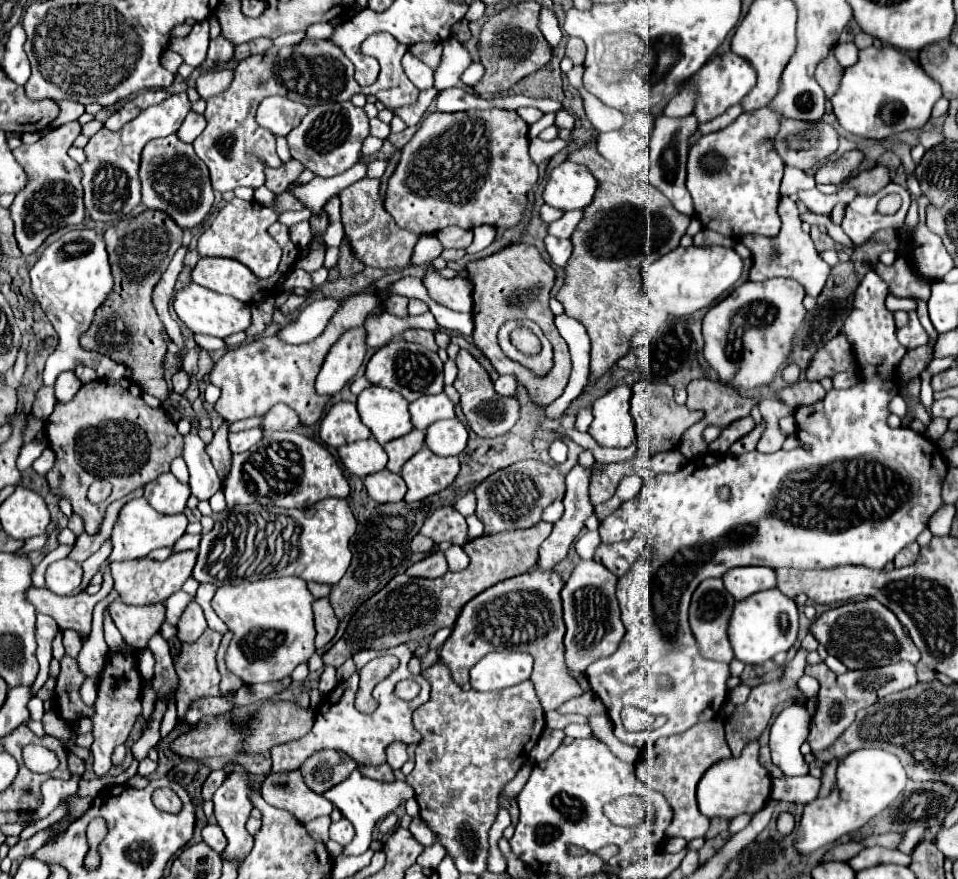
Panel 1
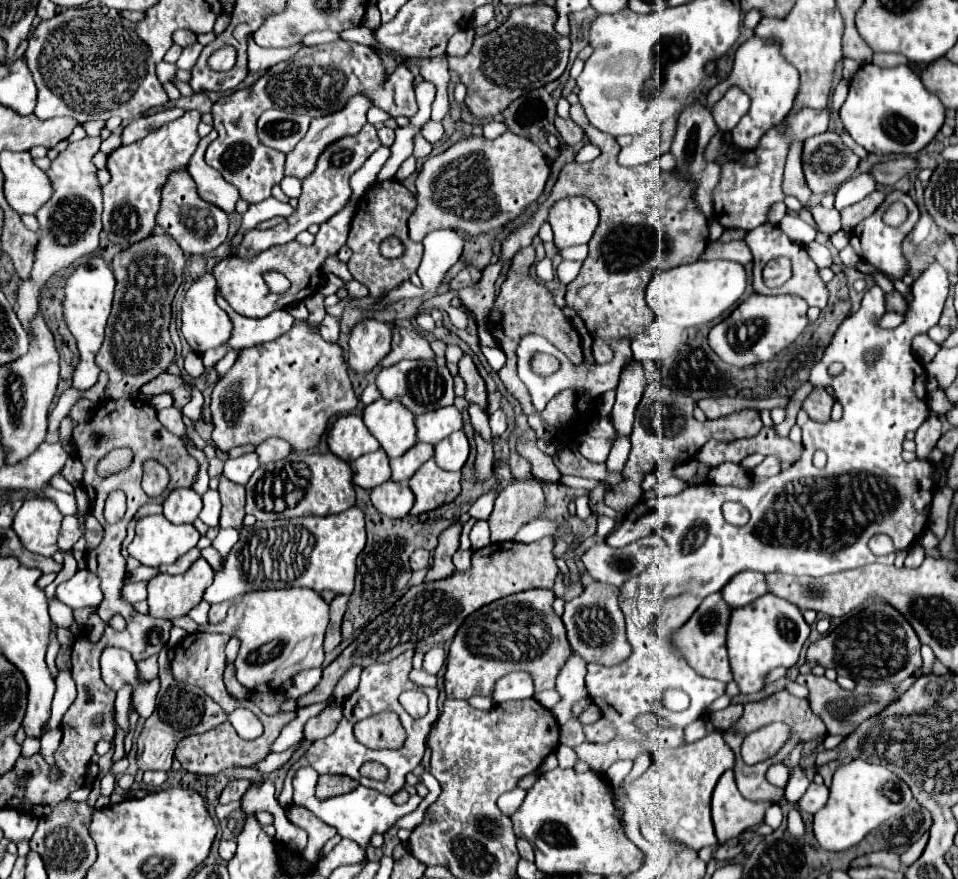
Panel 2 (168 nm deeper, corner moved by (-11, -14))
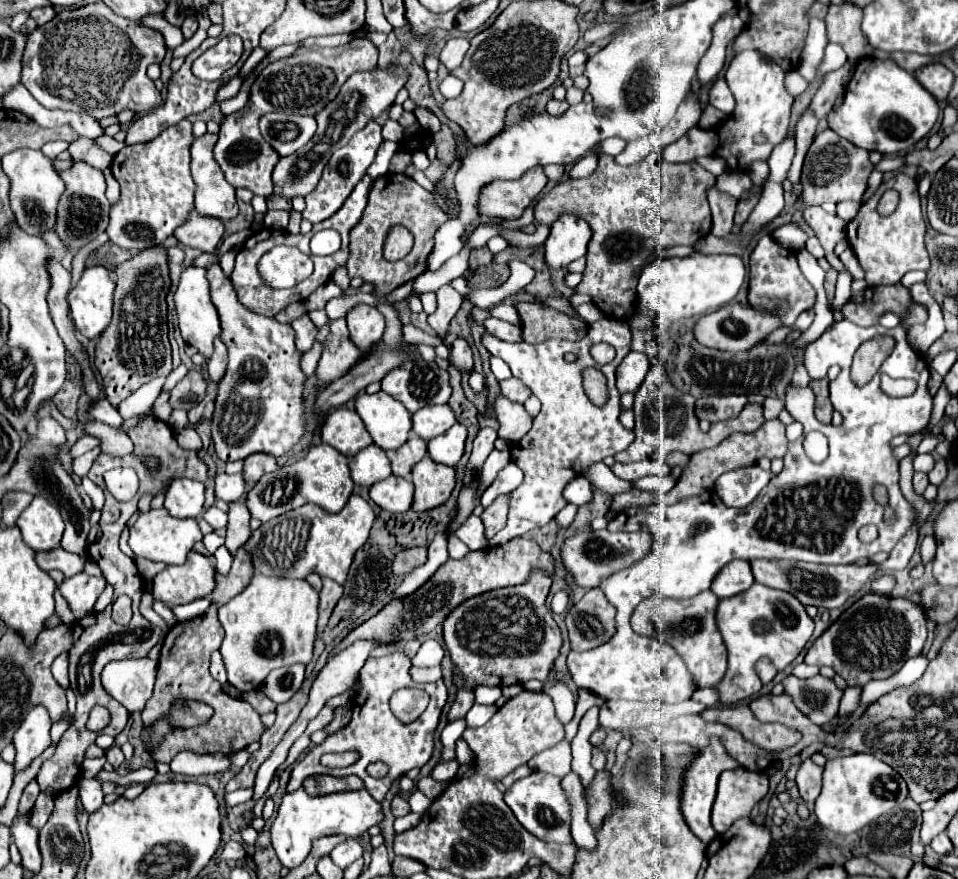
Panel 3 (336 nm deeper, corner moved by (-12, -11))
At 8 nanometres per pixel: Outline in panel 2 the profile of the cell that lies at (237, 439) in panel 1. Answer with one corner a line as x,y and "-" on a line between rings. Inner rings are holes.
252,452
252,454
244,454
240,458
228,458
226,464
224,464
224,476
234,482
234,484
240,484
240,486
246,486
246,482
250,480
250,476
254,474
254,470
258,468
258,456

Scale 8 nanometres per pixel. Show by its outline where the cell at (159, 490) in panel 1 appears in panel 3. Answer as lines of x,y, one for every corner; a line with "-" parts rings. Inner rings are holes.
175,479
165,493
165,509
177,517
197,517
203,513
205,485
191,479

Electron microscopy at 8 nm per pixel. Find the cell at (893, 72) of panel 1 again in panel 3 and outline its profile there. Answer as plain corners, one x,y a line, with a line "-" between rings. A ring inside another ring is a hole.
865,57
855,67
843,105
829,113
829,129
861,149
899,155
913,149
913,145
933,129
937,117
939,105
935,97
931,97
911,73
901,69
893,59
881,61

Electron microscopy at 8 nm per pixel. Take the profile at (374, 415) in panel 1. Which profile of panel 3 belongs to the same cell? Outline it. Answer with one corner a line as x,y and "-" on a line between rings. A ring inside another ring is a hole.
379,391
375,395
359,395
355,411
363,419
375,445
381,449
399,449
407,443
411,431
411,413
391,395

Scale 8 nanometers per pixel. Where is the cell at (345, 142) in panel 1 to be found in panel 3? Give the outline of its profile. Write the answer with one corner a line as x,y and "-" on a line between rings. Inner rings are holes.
369,121
369,123
365,125
365,129
359,131
345,147
337,149
337,151
331,155
329,163
325,165
323,177
319,179
315,191
311,191
311,193
305,197
307,207
305,207
305,211
301,213
303,219
307,219
307,221
311,221
311,223
319,223
319,221
331,217
335,211
339,211
341,205
345,203
345,199
349,197
349,193
353,191
353,187
355,187
355,185
361,181
361,177
365,175
367,167
373,163
375,151
379,149
381,143
383,143
381,125
375,123
375,121

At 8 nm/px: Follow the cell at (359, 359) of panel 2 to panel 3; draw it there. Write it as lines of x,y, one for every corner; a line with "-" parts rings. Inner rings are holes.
357,305
347,315
347,327
351,333
351,341
359,349
371,349
377,345
385,333
385,321
383,315
371,305

